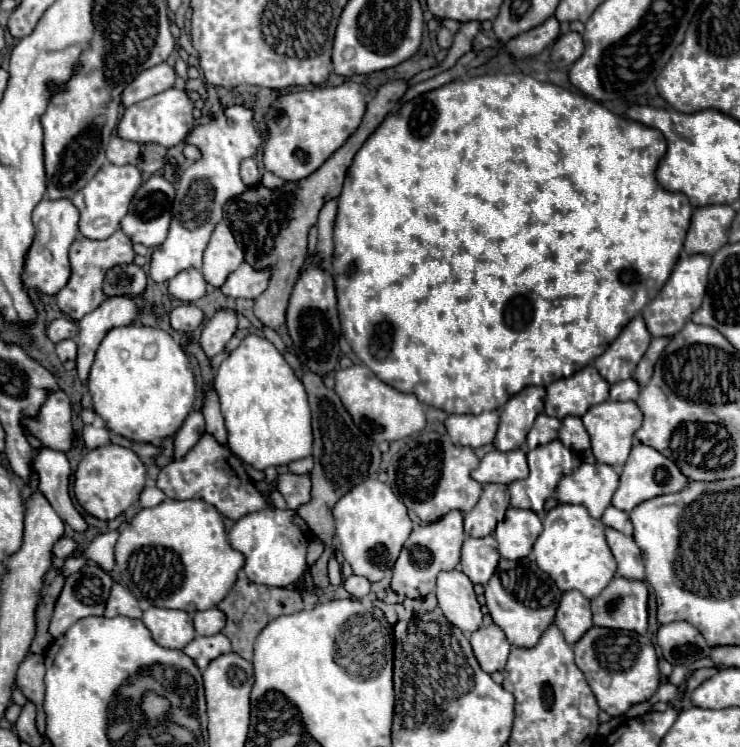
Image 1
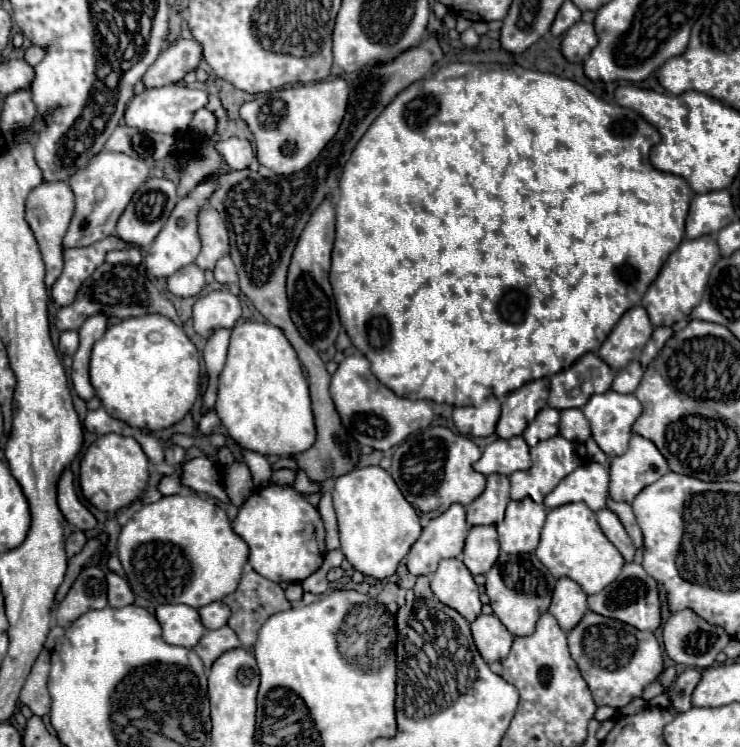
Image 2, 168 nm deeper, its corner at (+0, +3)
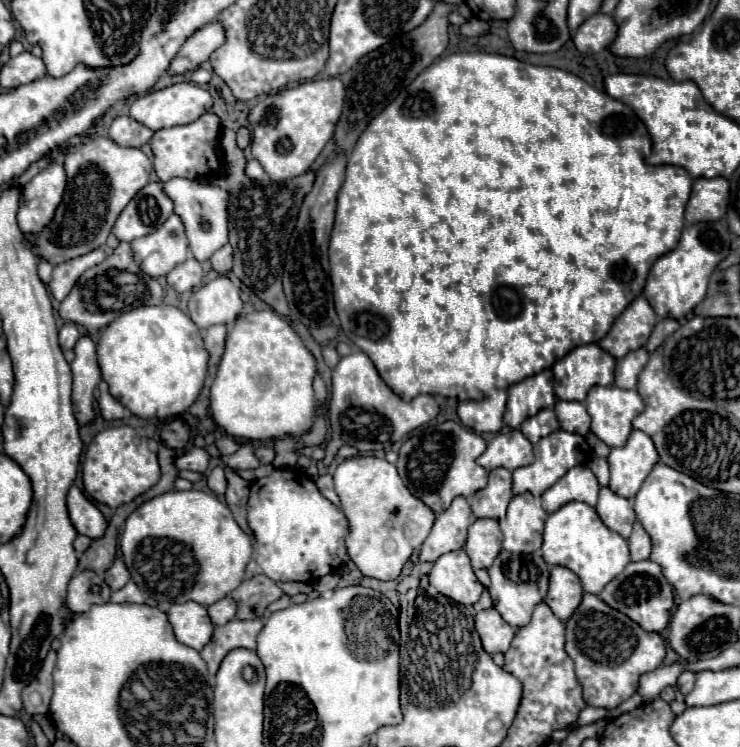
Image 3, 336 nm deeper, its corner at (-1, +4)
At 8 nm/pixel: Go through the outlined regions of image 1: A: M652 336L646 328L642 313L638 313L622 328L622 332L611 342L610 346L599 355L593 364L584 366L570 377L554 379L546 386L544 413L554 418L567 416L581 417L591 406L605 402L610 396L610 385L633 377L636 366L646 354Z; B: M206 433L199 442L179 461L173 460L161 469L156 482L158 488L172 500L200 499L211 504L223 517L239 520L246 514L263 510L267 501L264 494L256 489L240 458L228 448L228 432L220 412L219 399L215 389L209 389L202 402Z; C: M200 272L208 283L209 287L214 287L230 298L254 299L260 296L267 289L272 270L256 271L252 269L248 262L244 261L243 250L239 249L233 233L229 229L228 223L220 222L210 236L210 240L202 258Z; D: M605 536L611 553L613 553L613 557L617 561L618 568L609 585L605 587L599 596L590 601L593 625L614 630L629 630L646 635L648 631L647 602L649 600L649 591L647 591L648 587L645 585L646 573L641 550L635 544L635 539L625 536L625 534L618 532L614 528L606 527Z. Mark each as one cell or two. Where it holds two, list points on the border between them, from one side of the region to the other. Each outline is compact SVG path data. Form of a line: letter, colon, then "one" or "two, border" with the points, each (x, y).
A: two, border (593, 363), (594, 368), (609, 385)
B: two, border (206, 433), (218, 443), (227, 446)
C: two, border (244, 261), (226, 277), (220, 287)
D: two, border (616, 575), (631, 578), (645, 581)

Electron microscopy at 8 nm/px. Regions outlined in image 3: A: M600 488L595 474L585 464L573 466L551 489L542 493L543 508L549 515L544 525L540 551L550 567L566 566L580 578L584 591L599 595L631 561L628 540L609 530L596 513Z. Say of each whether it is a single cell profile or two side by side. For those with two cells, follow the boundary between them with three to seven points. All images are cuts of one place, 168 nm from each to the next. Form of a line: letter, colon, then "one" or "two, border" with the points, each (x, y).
A: two, border (594, 507), (584, 501), (568, 501), (549, 514)

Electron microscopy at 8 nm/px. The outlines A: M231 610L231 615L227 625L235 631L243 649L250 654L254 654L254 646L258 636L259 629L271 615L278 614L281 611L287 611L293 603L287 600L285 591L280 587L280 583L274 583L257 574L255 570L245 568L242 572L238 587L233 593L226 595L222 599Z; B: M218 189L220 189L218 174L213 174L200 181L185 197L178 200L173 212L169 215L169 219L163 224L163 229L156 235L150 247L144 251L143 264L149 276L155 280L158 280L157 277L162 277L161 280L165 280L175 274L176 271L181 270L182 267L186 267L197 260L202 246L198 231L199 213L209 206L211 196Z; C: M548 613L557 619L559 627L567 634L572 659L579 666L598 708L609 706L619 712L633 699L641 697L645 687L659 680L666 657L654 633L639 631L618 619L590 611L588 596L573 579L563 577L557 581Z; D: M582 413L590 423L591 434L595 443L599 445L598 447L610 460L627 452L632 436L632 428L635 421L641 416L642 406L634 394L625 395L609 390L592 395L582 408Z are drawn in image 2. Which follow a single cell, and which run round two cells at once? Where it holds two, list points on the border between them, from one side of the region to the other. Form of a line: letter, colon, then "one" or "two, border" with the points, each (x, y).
A: one
B: one
C: two, border (589, 611), (578, 622), (568, 634)
D: one

